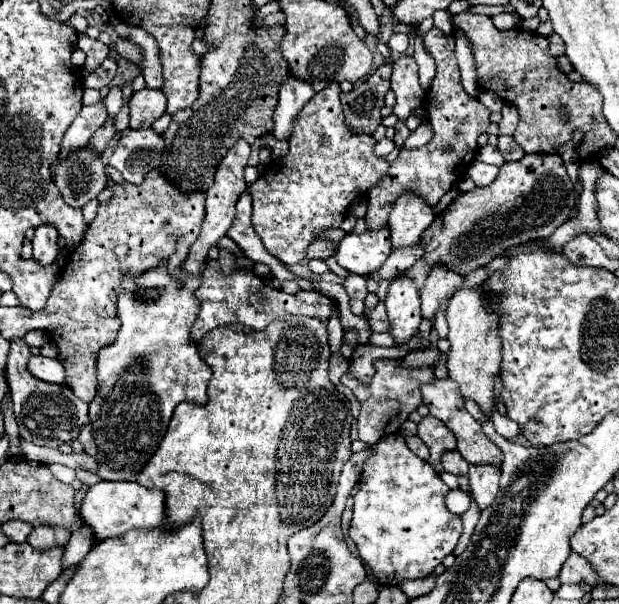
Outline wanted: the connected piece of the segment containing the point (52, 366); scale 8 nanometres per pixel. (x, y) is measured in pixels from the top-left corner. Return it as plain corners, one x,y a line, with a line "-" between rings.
32,355
28,359
28,371
46,383
64,383
64,367
56,359

